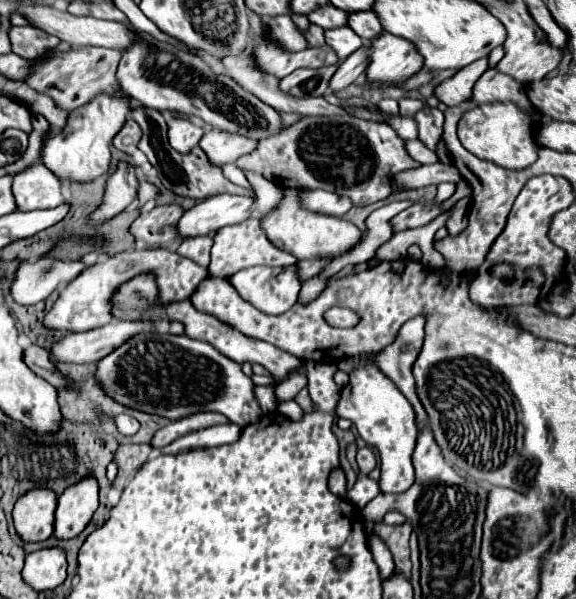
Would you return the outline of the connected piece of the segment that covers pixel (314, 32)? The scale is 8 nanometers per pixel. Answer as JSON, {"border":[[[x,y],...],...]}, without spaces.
{"border":[[[315,24],[309,26],[309,30],[305,32],[305,38],[309,40],[309,48],[315,48],[315,46],[321,46],[325,44],[325,36],[323,36],[323,30]]]}

